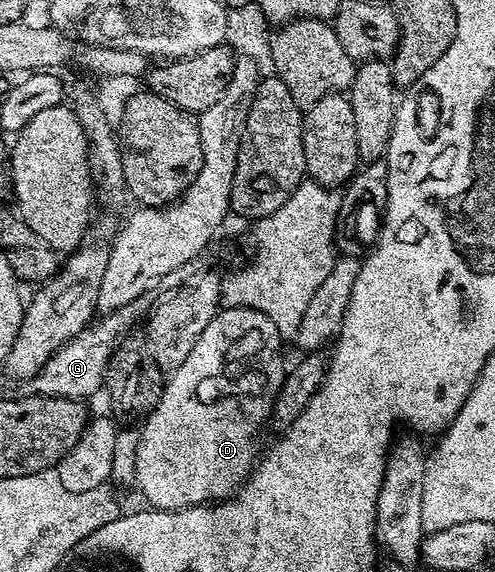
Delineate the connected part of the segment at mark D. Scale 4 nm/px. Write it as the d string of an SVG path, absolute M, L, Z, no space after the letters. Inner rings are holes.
M249 306L219 309L208 328L200 332L200 340L196 340L196 348L192 348L188 360L165 379L162 397L155 404L154 411L145 415L143 422L146 423L138 430L136 448L134 482L153 509L183 510L213 503L221 495L218 494L221 490L229 491L249 475L256 462L254 449L258 442L254 437L265 424L284 382L278 370L254 369L277 348L278 341L279 332L264 312L251 310Z

